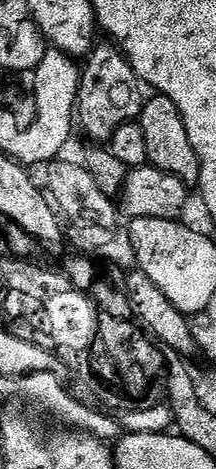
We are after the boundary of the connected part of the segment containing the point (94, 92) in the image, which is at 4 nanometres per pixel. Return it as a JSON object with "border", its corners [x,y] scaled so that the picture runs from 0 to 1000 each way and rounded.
{"border":[[[528,94],[444,96],[412,122],[380,134],[366,162],[366,215],[356,220],[356,260],[426,294],[426,305],[495,307],[542,273],[639,254],[671,215],[667,177],[644,173],[634,154],[597,136],[565,107]]]}

